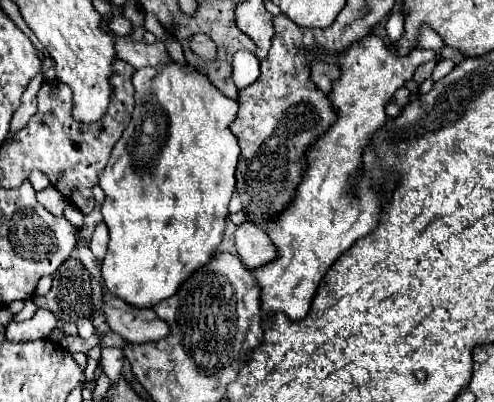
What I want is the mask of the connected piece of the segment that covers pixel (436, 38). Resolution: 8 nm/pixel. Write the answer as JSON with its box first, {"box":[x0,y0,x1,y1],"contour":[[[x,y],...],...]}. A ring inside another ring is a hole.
{"box":[418,24,444,52],"contour":[[[424,24],[420,28],[420,34],[418,34],[418,48],[428,48],[428,50],[438,52],[444,48],[444,40],[436,30],[432,30],[428,24]]]}

